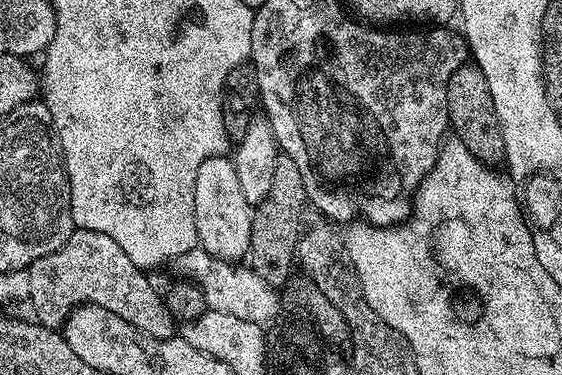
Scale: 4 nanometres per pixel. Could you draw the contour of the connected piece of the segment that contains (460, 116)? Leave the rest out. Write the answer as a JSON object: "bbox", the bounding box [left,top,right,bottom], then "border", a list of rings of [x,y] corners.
{"bbox":[447,65,505,165],"border":[[[464,65],[461,69],[454,71],[449,77],[449,85],[447,86],[447,117],[454,138],[461,140],[465,145],[465,149],[469,149],[469,153],[473,153],[473,157],[477,157],[482,163],[488,165],[499,165],[504,162],[505,141],[503,140],[501,121],[497,117],[497,109],[493,105],[493,93],[489,93],[489,85],[478,67]]]}

